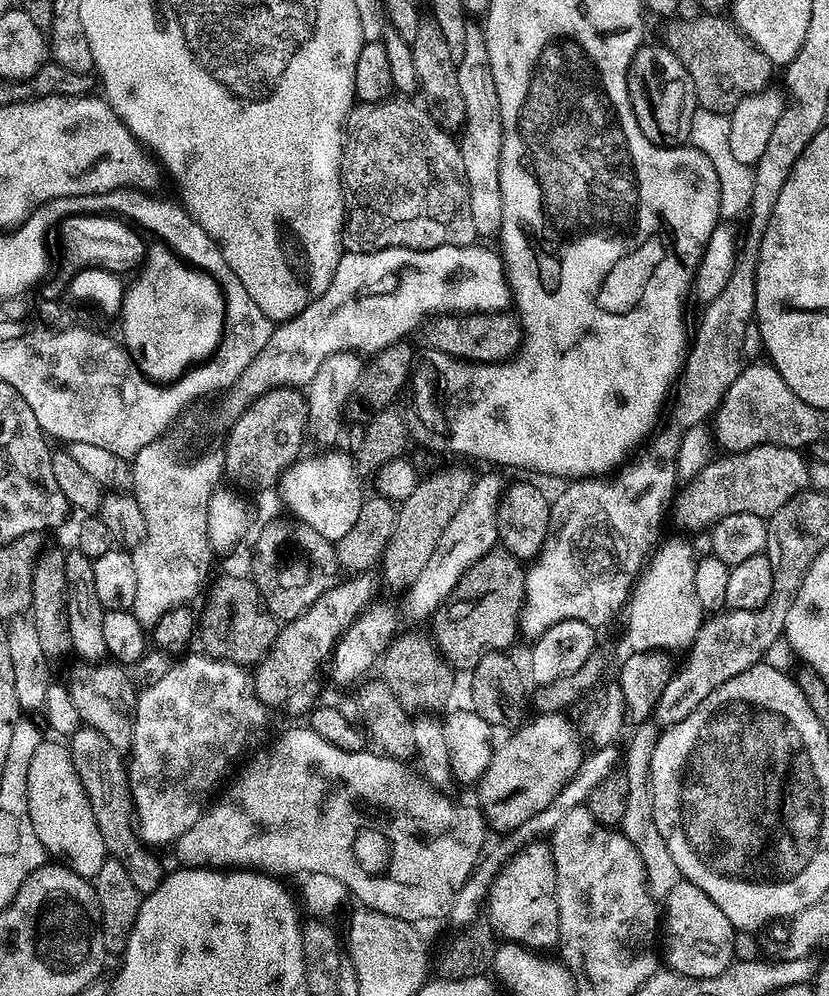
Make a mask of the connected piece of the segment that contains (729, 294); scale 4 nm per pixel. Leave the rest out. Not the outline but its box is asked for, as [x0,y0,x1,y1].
[520,240,760,638]

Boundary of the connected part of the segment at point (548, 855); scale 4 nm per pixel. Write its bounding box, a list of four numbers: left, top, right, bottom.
[486,843,560,950]

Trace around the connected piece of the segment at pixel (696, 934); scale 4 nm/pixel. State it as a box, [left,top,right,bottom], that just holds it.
[662,878,736,978]

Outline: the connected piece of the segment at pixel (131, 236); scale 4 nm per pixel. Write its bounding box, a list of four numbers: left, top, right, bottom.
[59,216,147,274]

